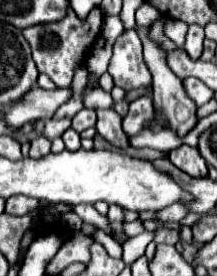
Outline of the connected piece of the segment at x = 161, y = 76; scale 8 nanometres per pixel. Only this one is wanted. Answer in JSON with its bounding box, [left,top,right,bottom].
[138,28,196,136]

